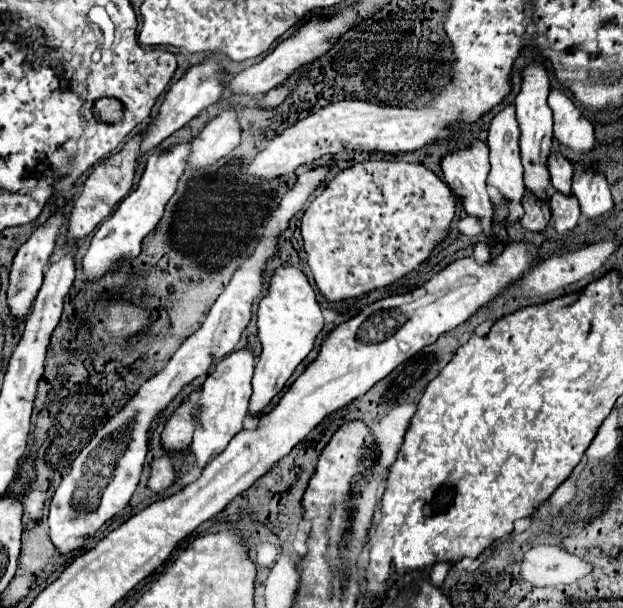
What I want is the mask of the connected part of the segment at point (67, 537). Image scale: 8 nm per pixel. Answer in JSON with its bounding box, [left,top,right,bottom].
[50,168,326,552]

